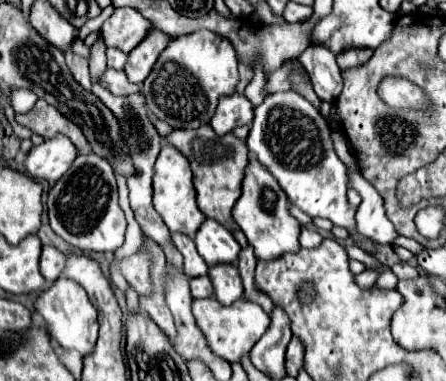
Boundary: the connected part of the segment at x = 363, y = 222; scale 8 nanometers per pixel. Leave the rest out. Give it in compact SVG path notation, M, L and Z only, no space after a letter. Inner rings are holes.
M347 168L347 174L349 174L351 186L363 198L363 202L361 202L361 206L357 210L359 232L369 236L371 240L375 240L379 244L391 244L399 236L399 232L395 230L395 226L385 216L383 198L379 198L379 192L373 190L373 186L361 176L359 170Z

